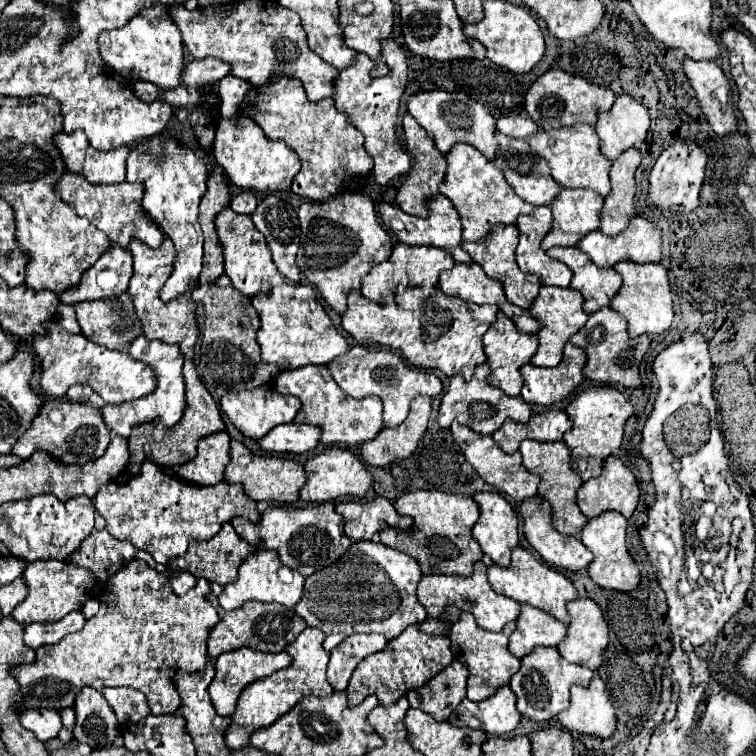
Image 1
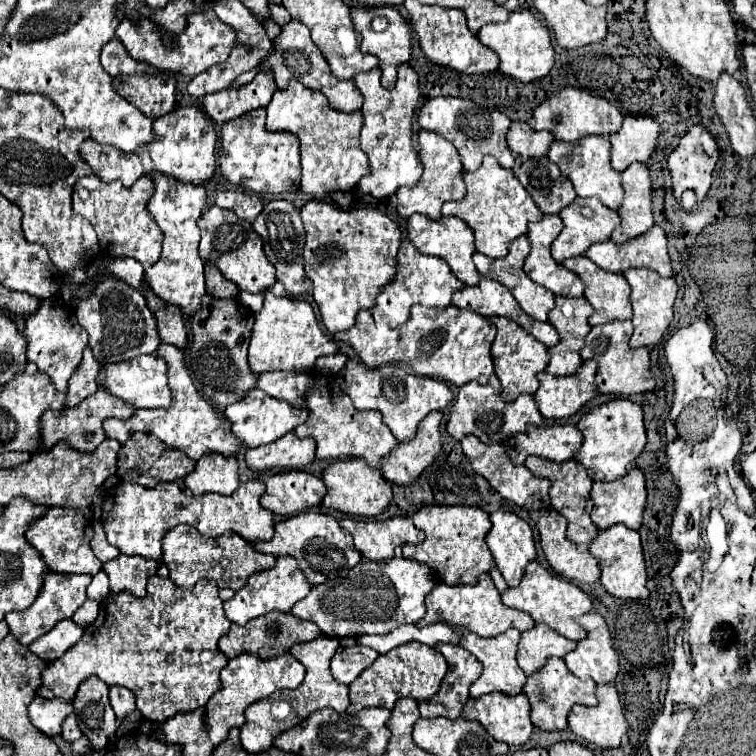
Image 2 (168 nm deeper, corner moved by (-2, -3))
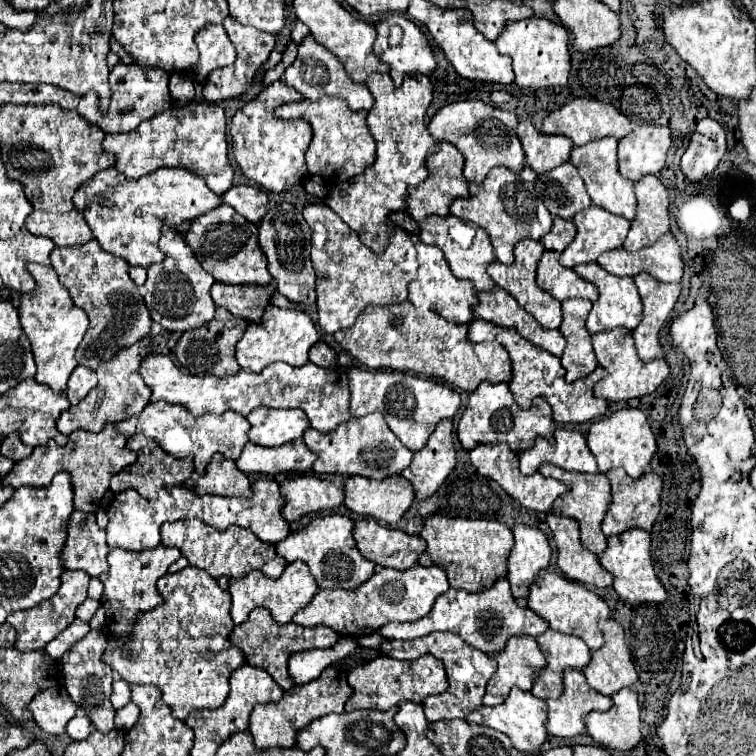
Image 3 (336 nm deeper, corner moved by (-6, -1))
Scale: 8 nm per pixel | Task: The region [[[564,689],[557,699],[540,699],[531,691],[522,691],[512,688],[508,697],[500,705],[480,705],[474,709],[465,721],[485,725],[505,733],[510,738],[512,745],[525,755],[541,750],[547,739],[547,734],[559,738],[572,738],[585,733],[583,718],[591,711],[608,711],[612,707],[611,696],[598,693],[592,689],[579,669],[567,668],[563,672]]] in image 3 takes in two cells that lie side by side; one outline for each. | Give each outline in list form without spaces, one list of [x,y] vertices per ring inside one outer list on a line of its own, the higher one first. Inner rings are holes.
[[[567,668],[563,672],[564,689],[557,699],[548,699],[547,732],[559,738],[572,738],[585,733],[583,718],[591,711],[608,711],[611,696],[592,689],[579,669]]]
[[[512,688],[508,697],[500,705],[487,706],[480,705],[474,709],[465,721],[474,724],[485,725],[505,733],[510,738],[512,745],[525,755],[533,754],[541,750],[541,746],[547,739],[547,703],[531,693],[531,691],[522,691],[519,688]]]

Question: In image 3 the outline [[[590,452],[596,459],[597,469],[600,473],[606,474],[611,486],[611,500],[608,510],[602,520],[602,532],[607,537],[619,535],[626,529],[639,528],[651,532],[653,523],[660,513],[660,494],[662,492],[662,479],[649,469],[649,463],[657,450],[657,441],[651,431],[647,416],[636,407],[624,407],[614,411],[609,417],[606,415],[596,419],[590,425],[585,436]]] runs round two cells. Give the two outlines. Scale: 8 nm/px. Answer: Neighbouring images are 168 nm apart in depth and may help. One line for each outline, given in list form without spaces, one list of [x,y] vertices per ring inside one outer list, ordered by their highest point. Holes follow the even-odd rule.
[[[632,406],[618,409],[618,411],[614,411],[609,417],[605,415],[593,421],[585,439],[587,440],[590,452],[596,459],[597,469],[600,473],[605,474],[607,471],[610,471],[610,469],[622,468],[628,476],[634,479],[639,479],[647,472],[652,456],[655,455],[657,450],[657,441],[651,431],[646,414],[644,414],[640,408]]]
[[[614,468],[607,471],[606,477],[611,486],[611,500],[608,510],[602,520],[602,532],[607,537],[619,535],[626,529],[639,528],[651,532],[653,523],[660,513],[660,494],[662,492],[662,479],[650,469],[639,479],[634,479],[625,473],[622,468]]]

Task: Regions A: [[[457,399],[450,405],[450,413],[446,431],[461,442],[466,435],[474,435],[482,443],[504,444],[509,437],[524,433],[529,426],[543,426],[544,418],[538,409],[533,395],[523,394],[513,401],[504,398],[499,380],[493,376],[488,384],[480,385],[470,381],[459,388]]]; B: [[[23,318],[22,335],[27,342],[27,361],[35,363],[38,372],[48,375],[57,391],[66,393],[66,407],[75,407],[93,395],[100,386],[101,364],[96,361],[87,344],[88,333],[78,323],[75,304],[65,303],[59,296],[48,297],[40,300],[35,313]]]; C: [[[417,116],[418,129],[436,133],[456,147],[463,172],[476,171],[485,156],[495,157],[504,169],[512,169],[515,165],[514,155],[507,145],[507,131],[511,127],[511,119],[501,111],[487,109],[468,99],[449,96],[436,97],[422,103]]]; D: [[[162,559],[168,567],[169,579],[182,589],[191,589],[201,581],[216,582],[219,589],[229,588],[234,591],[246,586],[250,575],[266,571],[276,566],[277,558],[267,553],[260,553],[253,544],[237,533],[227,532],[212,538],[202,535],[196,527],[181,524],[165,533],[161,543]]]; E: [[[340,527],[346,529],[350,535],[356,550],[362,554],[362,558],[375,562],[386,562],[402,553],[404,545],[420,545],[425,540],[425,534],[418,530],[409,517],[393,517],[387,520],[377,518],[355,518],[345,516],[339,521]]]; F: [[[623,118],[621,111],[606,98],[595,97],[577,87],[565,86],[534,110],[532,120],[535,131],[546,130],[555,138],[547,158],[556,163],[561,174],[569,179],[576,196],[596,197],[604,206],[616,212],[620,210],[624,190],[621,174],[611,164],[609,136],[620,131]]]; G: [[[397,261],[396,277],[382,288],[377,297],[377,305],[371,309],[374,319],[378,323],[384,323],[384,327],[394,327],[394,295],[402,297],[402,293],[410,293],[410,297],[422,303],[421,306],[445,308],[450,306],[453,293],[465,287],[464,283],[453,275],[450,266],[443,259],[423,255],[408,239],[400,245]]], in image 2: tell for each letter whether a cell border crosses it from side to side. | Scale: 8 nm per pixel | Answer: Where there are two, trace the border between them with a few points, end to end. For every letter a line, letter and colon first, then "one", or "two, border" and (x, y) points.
A: one
B: two, border (87, 344), (83, 348), (78, 366), (68, 379), (66, 392)
C: one
D: one
E: one
F: two, border (608, 138), (599, 134), (588, 134), (573, 142), (555, 140)
G: one

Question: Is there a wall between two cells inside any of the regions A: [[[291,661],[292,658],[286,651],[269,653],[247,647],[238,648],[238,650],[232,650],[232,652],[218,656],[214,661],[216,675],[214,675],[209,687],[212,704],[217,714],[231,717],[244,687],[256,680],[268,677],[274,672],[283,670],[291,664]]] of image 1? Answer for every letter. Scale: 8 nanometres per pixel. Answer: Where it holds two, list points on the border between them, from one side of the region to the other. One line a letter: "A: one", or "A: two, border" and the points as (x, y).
A: one

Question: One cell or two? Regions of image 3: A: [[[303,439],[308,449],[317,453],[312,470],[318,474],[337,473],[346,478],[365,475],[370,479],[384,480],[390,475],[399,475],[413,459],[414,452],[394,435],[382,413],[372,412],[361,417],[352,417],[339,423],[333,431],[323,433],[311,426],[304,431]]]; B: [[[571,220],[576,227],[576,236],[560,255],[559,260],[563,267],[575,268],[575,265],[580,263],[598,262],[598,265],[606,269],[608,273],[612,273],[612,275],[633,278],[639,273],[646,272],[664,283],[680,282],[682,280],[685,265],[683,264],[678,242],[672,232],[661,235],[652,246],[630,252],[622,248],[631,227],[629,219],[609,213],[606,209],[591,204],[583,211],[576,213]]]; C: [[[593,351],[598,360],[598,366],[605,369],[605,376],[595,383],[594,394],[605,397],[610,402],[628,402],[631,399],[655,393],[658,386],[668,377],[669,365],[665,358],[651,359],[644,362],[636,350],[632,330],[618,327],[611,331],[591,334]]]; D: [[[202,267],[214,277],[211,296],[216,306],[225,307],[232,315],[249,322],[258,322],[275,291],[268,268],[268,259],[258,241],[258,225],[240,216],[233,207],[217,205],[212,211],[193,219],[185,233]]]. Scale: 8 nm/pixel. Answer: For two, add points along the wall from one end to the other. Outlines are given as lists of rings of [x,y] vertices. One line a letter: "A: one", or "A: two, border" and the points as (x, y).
A: one
B: two, border (621, 248), (613, 248), (602, 252), (597, 257), (597, 261)
C: one
D: two, border (215, 281), (259, 285), (273, 283)

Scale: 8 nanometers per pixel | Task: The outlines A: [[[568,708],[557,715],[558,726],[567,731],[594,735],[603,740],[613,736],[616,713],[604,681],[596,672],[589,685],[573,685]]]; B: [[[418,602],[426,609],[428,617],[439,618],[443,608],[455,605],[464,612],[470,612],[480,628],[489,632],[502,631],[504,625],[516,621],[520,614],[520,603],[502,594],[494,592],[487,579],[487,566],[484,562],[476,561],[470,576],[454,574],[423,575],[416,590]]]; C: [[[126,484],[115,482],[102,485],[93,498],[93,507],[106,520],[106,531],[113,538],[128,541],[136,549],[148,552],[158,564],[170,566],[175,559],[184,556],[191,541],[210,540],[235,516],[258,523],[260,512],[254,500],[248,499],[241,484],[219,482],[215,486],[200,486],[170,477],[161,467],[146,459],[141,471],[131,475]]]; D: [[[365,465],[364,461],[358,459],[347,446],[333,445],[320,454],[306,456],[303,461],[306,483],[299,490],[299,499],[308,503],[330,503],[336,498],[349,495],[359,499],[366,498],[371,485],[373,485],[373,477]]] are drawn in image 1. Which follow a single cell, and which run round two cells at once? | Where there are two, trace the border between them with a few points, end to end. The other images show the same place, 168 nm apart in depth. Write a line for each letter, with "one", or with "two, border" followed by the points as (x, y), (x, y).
A: one
B: one
C: one
D: one

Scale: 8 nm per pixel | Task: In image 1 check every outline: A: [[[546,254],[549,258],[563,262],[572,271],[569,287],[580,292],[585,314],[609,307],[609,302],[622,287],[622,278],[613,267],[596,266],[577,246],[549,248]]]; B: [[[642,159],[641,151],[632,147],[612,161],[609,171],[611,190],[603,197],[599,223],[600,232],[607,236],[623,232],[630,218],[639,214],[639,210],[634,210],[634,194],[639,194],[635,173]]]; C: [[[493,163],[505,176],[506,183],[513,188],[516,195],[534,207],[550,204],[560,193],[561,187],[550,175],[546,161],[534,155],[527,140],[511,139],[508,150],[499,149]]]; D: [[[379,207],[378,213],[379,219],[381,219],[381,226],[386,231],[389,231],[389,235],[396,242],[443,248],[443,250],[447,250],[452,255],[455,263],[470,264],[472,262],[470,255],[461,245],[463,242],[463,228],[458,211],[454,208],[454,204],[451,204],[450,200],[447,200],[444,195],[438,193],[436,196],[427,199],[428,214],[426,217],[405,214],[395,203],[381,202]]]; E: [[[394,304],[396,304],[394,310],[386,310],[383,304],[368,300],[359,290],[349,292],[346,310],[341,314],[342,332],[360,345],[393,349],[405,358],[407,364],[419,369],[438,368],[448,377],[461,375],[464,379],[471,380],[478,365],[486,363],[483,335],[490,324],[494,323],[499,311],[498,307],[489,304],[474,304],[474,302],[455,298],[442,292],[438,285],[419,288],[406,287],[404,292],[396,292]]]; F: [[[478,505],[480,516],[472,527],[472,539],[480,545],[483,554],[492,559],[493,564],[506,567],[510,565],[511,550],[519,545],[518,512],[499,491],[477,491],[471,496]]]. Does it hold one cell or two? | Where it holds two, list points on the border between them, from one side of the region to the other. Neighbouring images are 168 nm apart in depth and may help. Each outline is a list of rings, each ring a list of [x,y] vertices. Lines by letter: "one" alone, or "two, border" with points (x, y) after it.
A: one
B: one
C: one
D: one
E: one
F: one

